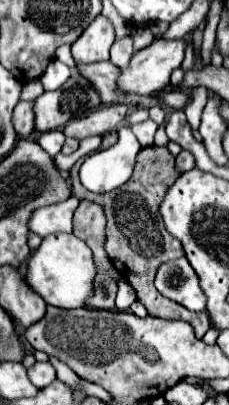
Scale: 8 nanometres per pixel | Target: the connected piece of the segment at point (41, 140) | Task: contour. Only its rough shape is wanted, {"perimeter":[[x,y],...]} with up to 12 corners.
{"perimeter":[[58,129],[38,135],[50,157],[62,149],[64,133]]}

